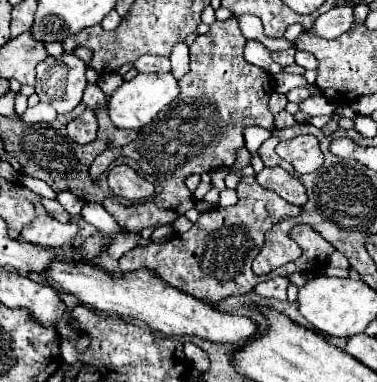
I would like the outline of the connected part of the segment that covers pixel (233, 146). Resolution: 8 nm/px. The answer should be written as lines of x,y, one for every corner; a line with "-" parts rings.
236,18
214,22
210,30
194,40
190,46
190,72
180,78
182,94
144,126
138,134
138,142
130,142
124,148
110,148
98,154
90,166
90,176
98,178
116,156
134,158
144,174
152,174
162,184
162,194
152,202
122,206
114,200
104,200
104,208
116,216
118,224
128,230
144,230
156,224
172,224
180,214
194,206
194,196
184,194
184,180
190,174
210,172
214,168
232,168
236,152
244,146
244,128
260,126
274,130
274,116
268,112
268,100
274,92
270,74
254,64
248,64
242,56
246,38

